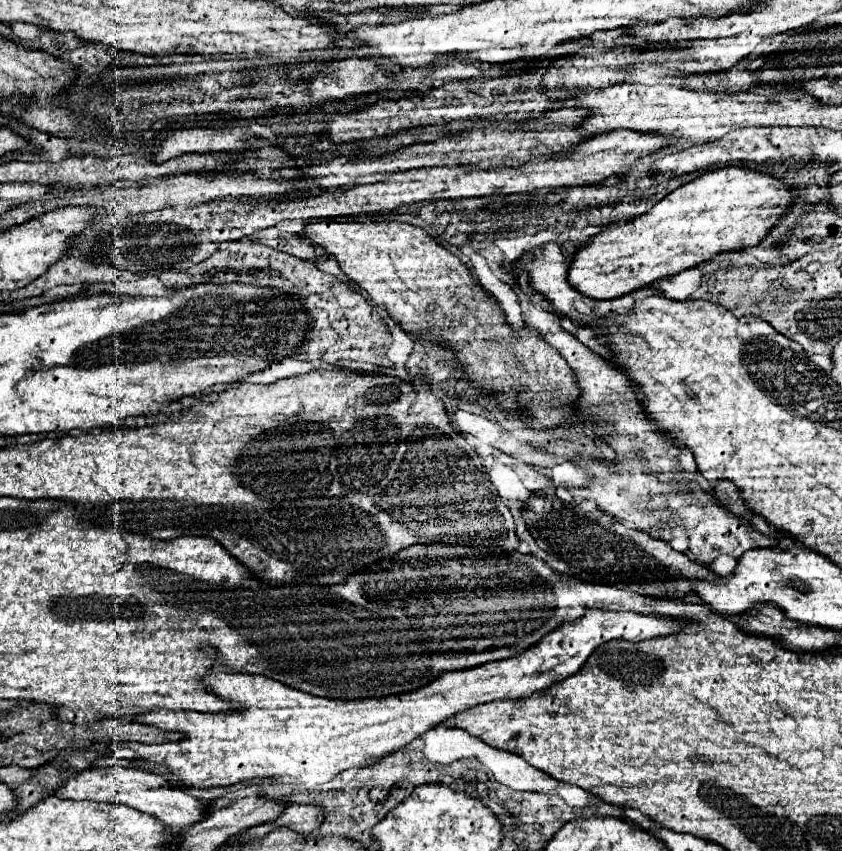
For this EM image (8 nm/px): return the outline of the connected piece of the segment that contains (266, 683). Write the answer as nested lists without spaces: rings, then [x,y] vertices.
[[[586,609],[582,617],[552,629],[536,645],[524,649],[516,657],[490,661],[470,669],[446,671],[424,687],[400,695],[388,695],[388,699],[320,699],[268,679],[266,675],[254,677],[212,671],[202,677],[206,691],[228,703],[240,703],[240,709],[230,713],[166,709],[140,713],[136,719],[142,719],[144,725],[182,733],[182,739],[162,745],[111,741],[106,745],[110,752],[130,748],[140,756],[140,761],[166,767],[182,783],[186,793],[226,789],[238,783],[256,783],[262,785],[266,793],[276,795],[284,795],[292,789],[314,789],[328,783],[344,769],[364,767],[374,759],[392,755],[460,711],[496,699],[524,699],[536,691],[544,691],[548,685],[574,675],[602,643],[612,639],[644,641],[664,637],[682,631],[686,625],[688,621],[660,615]]]

